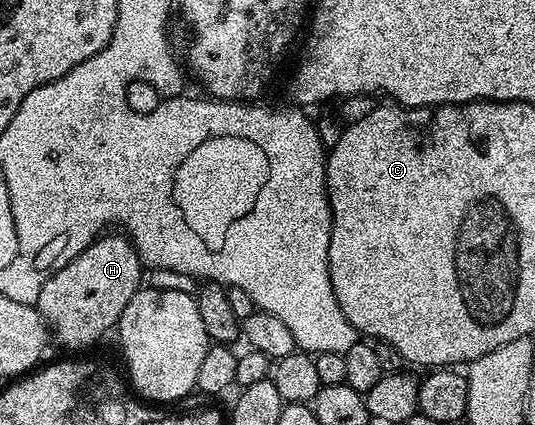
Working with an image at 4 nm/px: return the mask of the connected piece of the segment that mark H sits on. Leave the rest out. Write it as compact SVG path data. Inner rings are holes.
M103 234L82 251L64 270L56 270L44 282L36 301L47 329L66 348L90 348L106 331L117 325L124 306L143 287L144 265L138 250L125 235Z

